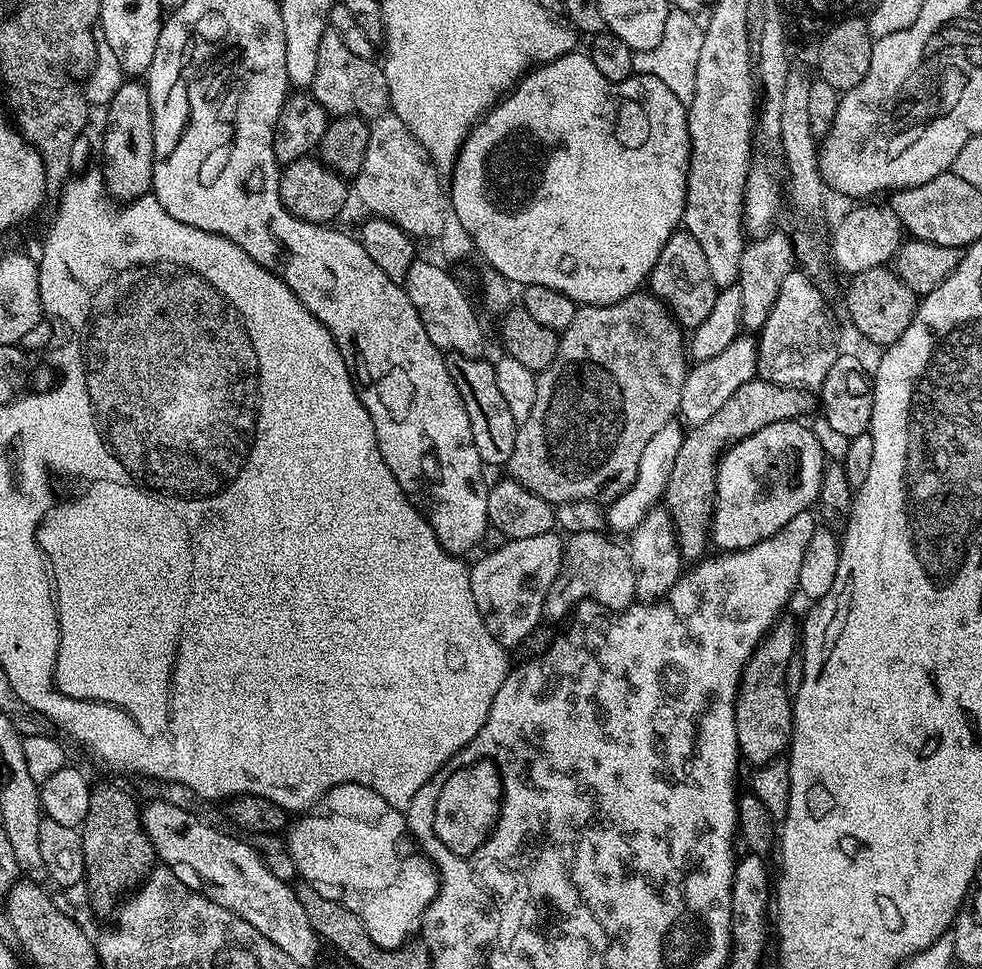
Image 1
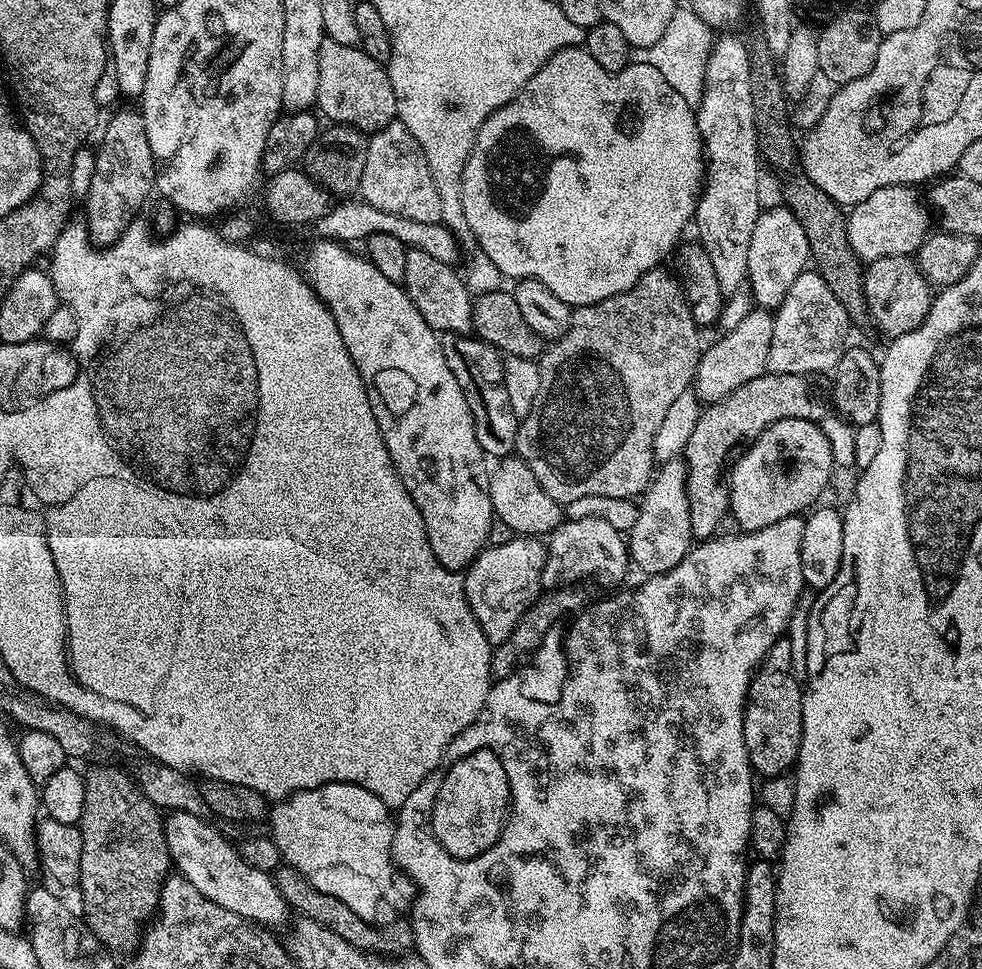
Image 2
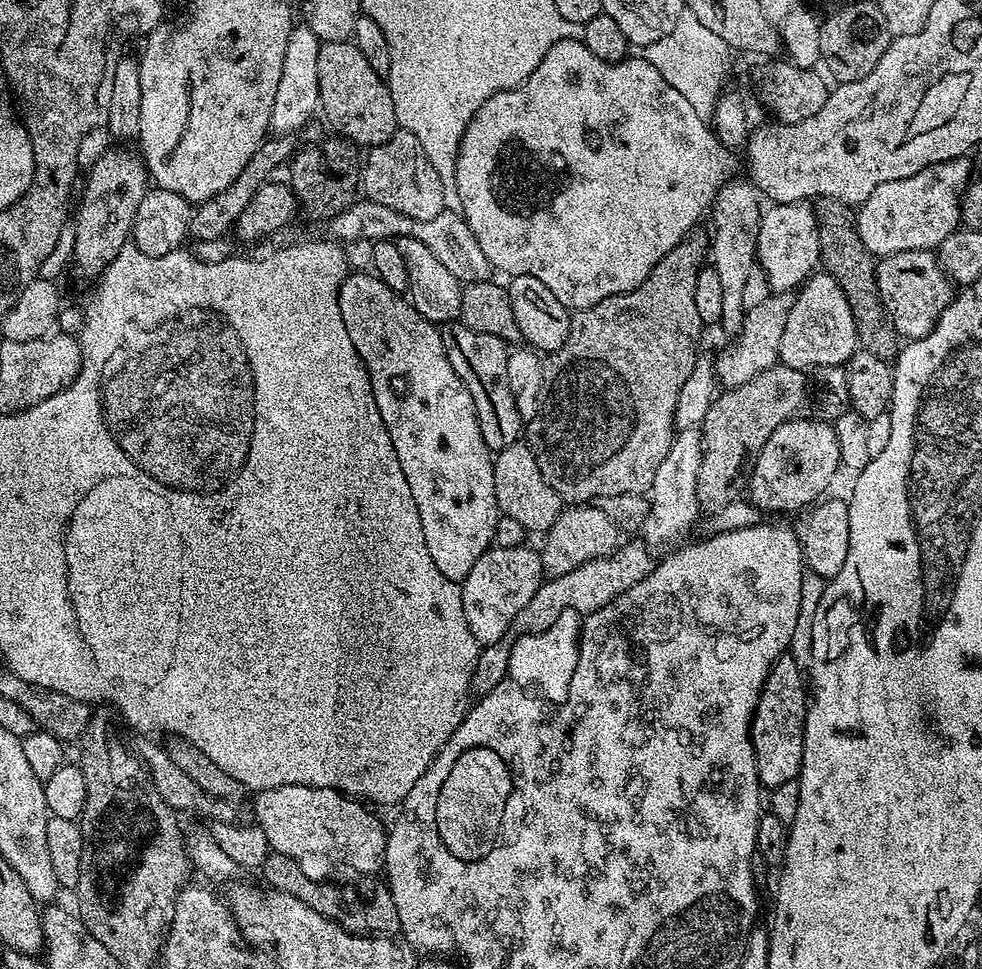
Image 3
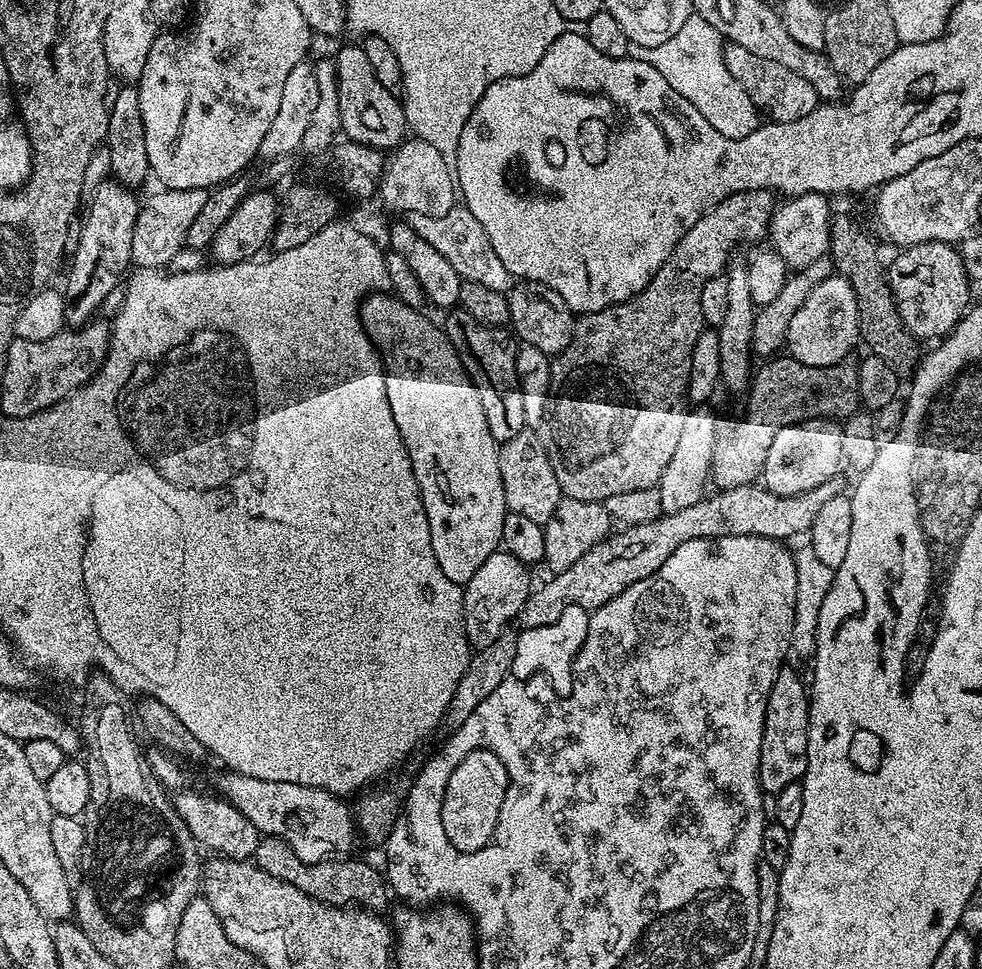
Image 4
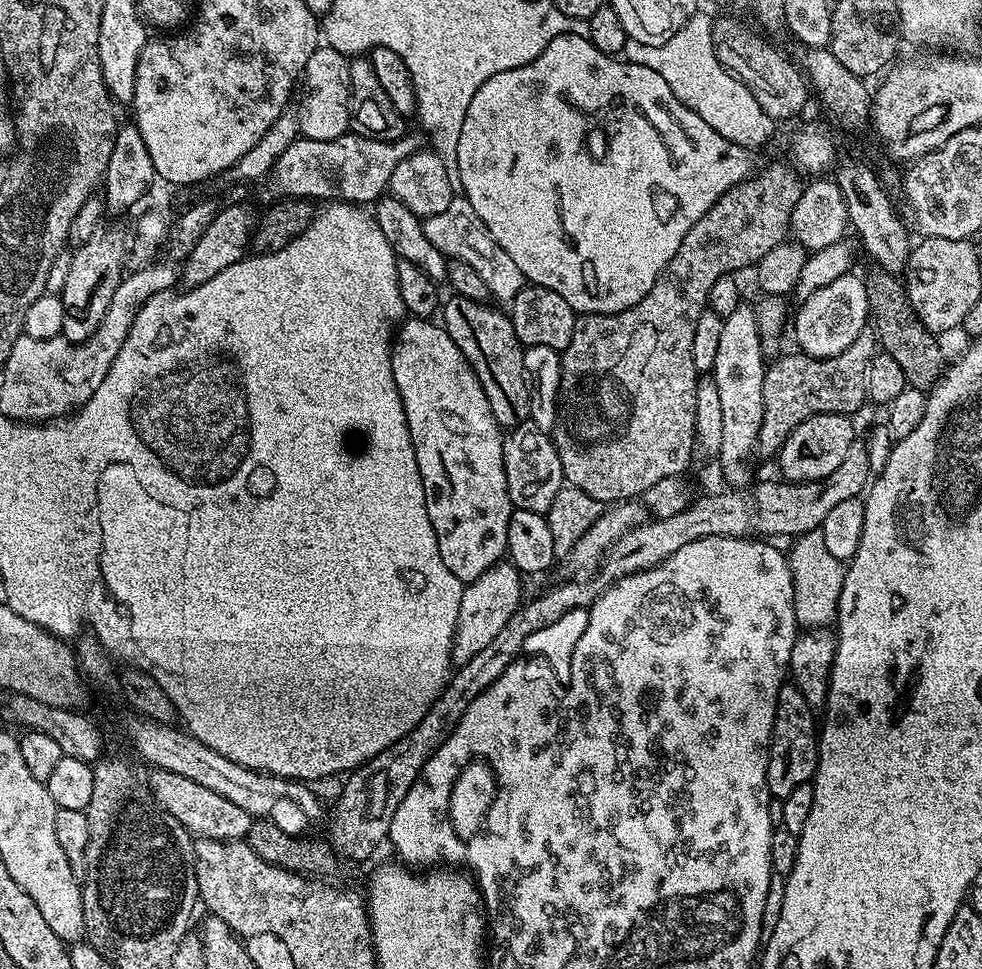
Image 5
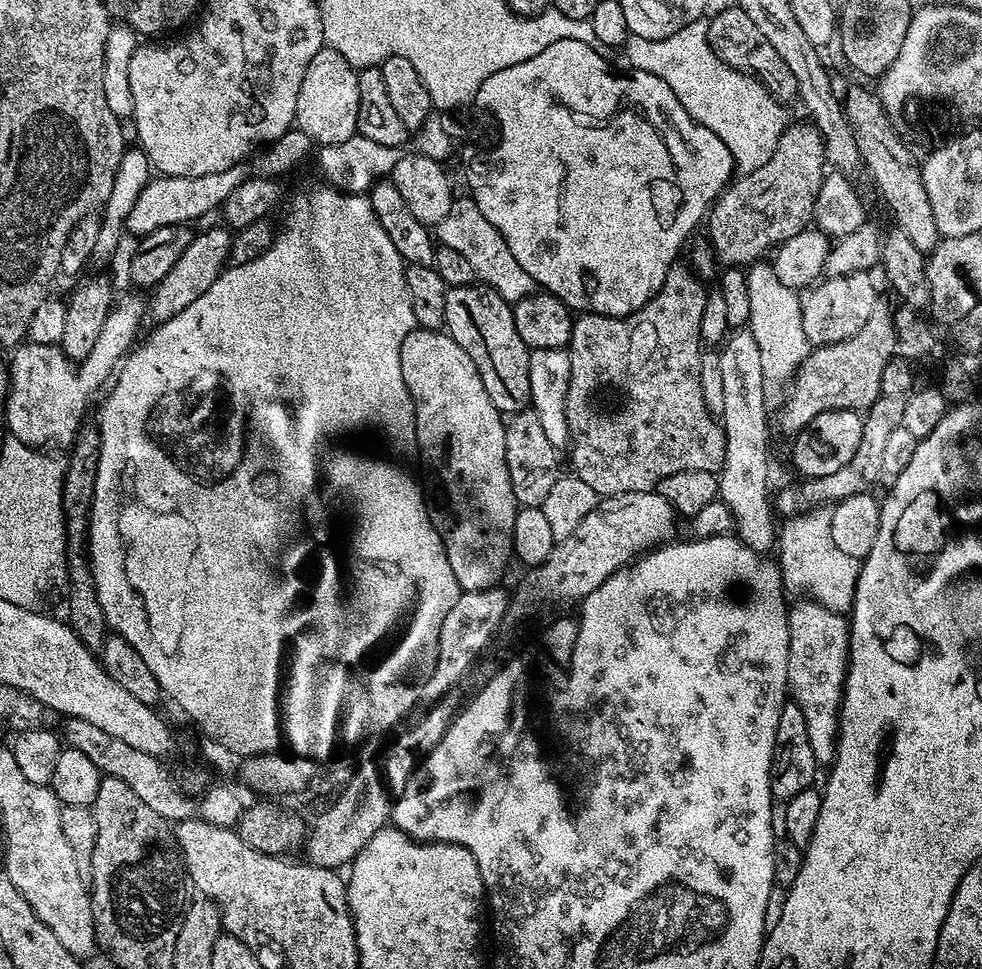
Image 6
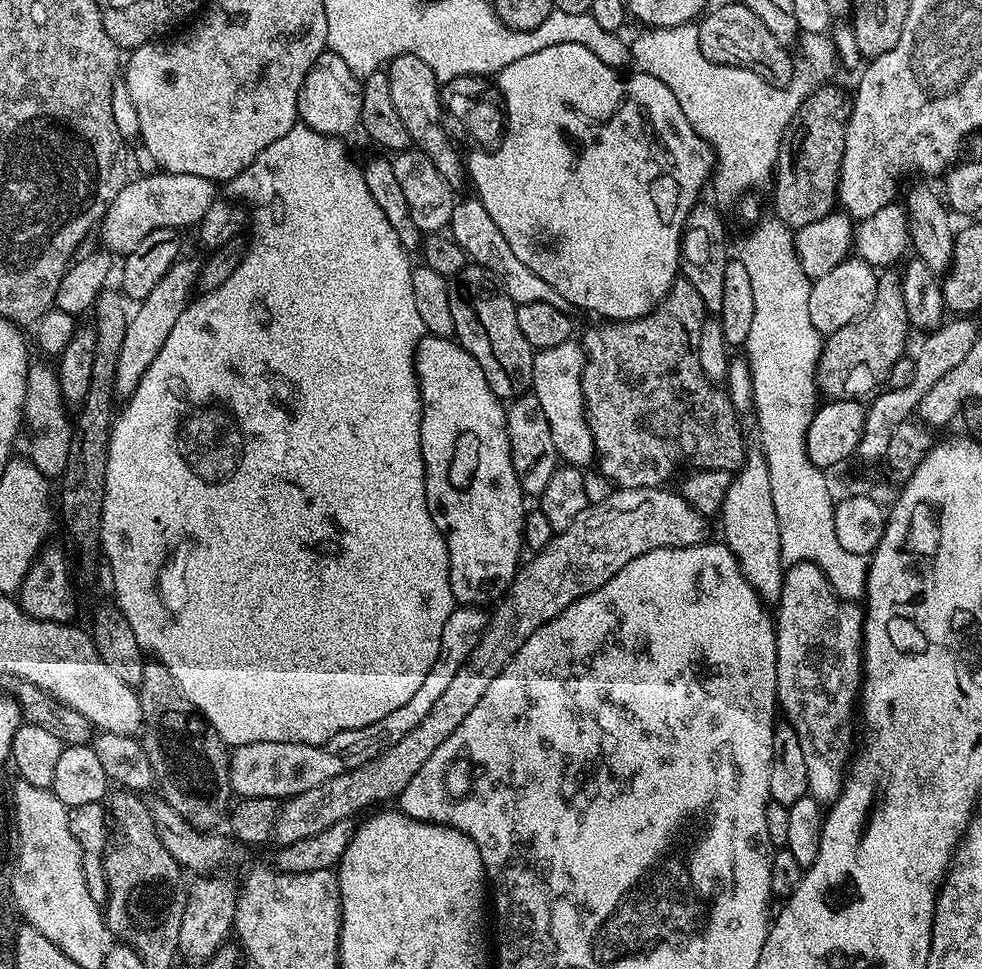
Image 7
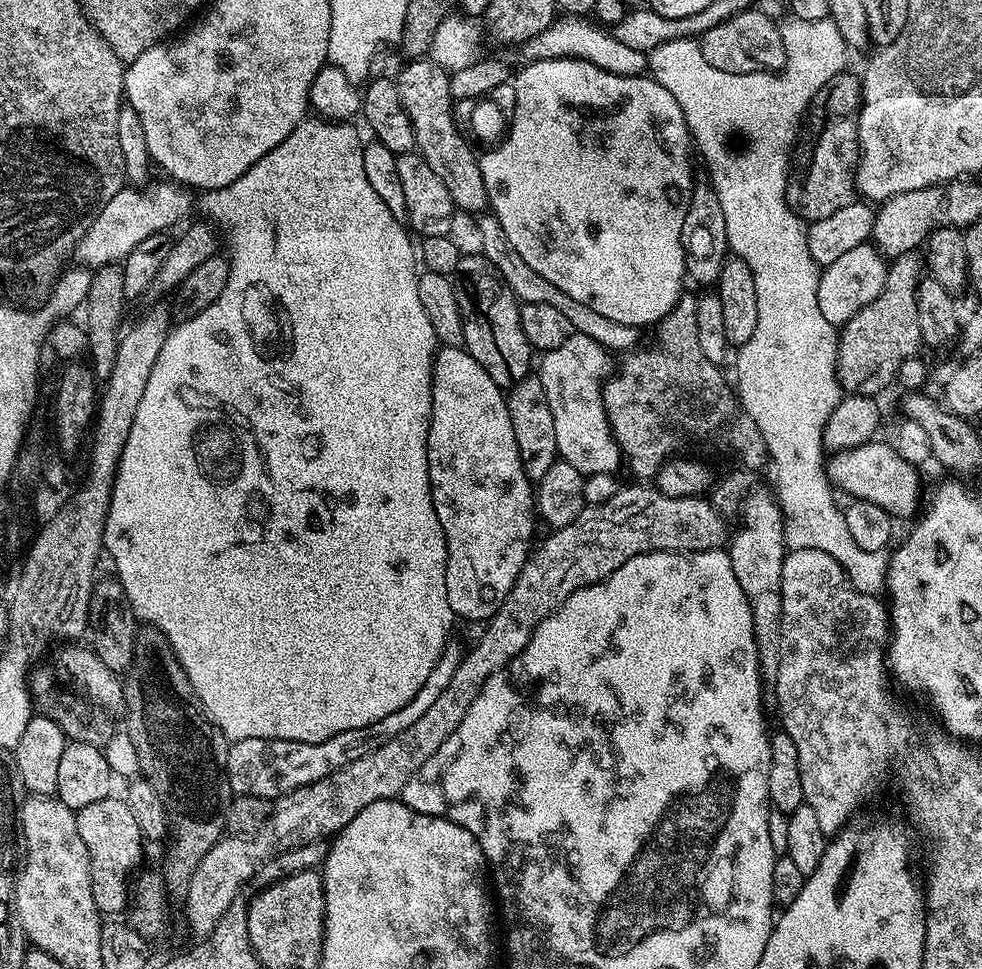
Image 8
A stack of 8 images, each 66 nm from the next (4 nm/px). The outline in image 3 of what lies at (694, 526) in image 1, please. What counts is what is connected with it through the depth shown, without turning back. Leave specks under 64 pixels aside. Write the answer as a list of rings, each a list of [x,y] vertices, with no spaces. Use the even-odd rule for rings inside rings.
[[[777,362],[770,370],[754,374],[750,382],[737,388],[729,388],[717,395],[716,401],[706,410],[702,425],[704,453],[702,466],[698,466],[698,502],[705,513],[722,510],[731,500],[741,495],[742,488],[732,484],[740,476],[740,471],[749,467],[750,461],[766,446],[766,438],[786,422],[795,420],[827,420],[834,422],[844,412],[849,411],[850,386],[848,373],[841,365],[831,364],[825,368],[791,368]]]

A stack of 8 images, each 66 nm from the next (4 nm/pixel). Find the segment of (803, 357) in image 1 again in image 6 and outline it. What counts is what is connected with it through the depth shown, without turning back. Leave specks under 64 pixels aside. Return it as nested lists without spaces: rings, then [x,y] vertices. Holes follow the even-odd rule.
[[[855,272],[849,276],[824,278],[807,293],[808,297],[803,297],[802,330],[806,330],[809,345],[842,342],[866,326],[866,318],[870,318],[878,303],[876,288],[870,277],[868,272]]]

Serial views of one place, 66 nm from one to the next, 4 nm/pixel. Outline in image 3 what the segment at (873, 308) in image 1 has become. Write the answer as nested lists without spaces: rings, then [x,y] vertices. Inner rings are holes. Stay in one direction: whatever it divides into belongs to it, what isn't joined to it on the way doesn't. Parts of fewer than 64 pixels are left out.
[[[914,249],[879,257],[876,266],[877,294],[896,335],[905,341],[921,340],[936,328],[940,315],[954,295],[954,285],[944,273],[935,251]]]

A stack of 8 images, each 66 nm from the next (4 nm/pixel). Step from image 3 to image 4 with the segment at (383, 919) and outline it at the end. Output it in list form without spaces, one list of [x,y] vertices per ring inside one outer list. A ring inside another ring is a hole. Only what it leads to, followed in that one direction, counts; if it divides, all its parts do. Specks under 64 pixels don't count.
[[[264,836],[258,842],[254,863],[256,867],[266,870],[266,874],[274,874],[274,878],[282,878],[282,882],[290,882],[290,886],[298,886],[304,894],[329,904],[335,908],[347,908],[352,905],[363,906],[373,913],[383,913],[388,904],[390,888],[385,877],[380,876],[364,860],[348,860],[352,858],[329,858],[317,864],[307,864],[290,850],[285,840],[276,836]]]

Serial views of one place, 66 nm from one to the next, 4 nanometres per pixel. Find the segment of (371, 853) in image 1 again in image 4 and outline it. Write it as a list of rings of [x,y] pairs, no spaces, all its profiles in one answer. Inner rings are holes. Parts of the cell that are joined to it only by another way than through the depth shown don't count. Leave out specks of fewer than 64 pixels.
[[[220,770],[216,776],[216,788],[215,791],[223,799],[234,805],[242,814],[246,814],[246,818],[250,818],[250,822],[254,822],[254,826],[261,834],[285,840],[290,846],[290,850],[294,850],[294,854],[298,854],[298,858],[302,858],[302,862],[307,864],[322,862],[329,859],[333,853],[351,853],[348,851],[351,850],[352,843],[358,840],[353,809],[349,805],[347,808],[344,805],[345,801],[335,792],[327,792],[321,788],[311,788],[310,786],[298,786],[294,782],[266,782],[262,778],[250,778],[246,774],[238,774],[231,770]]]

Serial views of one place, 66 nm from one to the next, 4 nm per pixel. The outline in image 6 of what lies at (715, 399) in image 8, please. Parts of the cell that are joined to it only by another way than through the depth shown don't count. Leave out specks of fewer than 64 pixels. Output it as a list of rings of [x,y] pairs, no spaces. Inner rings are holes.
[[[677,262],[668,271],[666,282],[662,282],[662,286],[650,298],[650,302],[646,302],[646,306],[634,310],[628,316],[598,316],[594,312],[585,312],[573,319],[572,337],[568,340],[566,349],[572,374],[568,379],[566,400],[568,430],[571,433],[571,471],[578,478],[582,478],[582,482],[586,482],[586,486],[590,486],[590,490],[594,490],[597,497],[605,498],[636,491],[650,492],[664,478],[669,478],[670,475],[677,474],[678,471],[704,470],[716,474],[724,467],[724,459],[726,458],[724,425],[706,406],[706,398],[702,396],[702,382],[700,381],[700,353],[702,351],[700,331],[702,330],[702,310],[706,310],[708,294],[709,289],[706,287],[705,281],[691,271],[687,263]]]

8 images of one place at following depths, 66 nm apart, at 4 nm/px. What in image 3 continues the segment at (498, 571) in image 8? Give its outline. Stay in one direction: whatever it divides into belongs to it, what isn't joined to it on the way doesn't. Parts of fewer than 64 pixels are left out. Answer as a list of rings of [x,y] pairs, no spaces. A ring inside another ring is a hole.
[[[371,271],[355,272],[345,276],[343,284],[340,285],[340,313],[342,322],[346,322],[346,334],[350,334],[350,342],[354,342],[354,350],[358,350],[362,362],[368,367],[374,402],[378,406],[378,414],[382,414],[382,422],[386,422],[390,442],[394,442],[394,454],[398,454],[402,474],[406,474],[406,482],[410,482],[410,494],[414,494],[414,502],[418,506],[418,518],[422,518],[422,534],[426,534],[426,546],[430,549],[430,558],[434,558],[434,566],[438,566],[438,570],[442,570],[446,578],[463,582],[470,574],[470,570],[474,570],[474,562],[478,562],[478,558],[482,558],[482,554],[493,547],[495,527],[498,526],[498,520],[502,515],[494,492],[494,466],[492,465],[494,453],[482,438],[482,430],[478,426],[478,414],[474,410],[474,398],[470,398],[470,390],[466,390],[462,378],[458,378],[458,374],[454,374],[454,366],[450,366],[450,358],[446,356],[446,346],[440,337],[440,328],[431,320],[422,318],[422,314],[418,314],[418,310],[412,305],[411,299],[390,290],[390,286],[386,286],[386,282],[382,282]]]

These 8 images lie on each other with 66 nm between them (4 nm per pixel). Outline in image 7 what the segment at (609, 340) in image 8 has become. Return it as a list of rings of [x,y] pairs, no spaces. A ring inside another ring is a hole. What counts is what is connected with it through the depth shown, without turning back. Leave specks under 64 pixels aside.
[[[461,199],[452,212],[450,225],[452,239],[457,240],[464,247],[465,252],[475,263],[487,268],[493,276],[499,279],[508,292],[508,297],[516,305],[526,302],[550,302],[550,306],[571,313],[573,311],[572,304],[566,302],[566,298],[562,298],[562,294],[558,294],[558,290],[554,290],[554,286],[550,286],[550,282],[538,278],[538,274],[534,274],[534,270],[530,270],[530,266],[522,266],[522,262],[518,262],[514,250],[510,250],[506,238],[502,238],[502,230],[498,230],[498,226],[494,226],[494,218],[490,218],[490,214],[486,214],[486,206],[482,206],[480,199],[471,199],[464,201]]]

